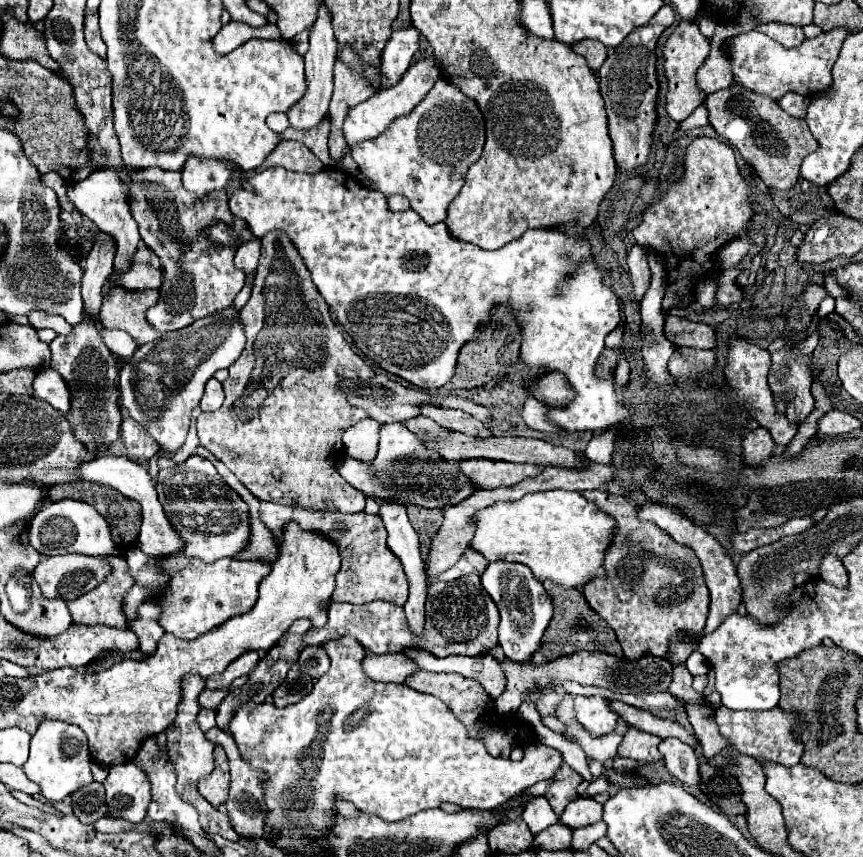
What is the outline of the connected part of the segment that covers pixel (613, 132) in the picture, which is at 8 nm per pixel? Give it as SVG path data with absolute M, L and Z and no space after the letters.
M664 5L648 25L634 29L598 71L600 93L606 103L610 139L614 143L614 157L620 173L632 173L648 161L652 135L658 123L658 75L656 75L656 43L666 27L674 23L674 9Z

